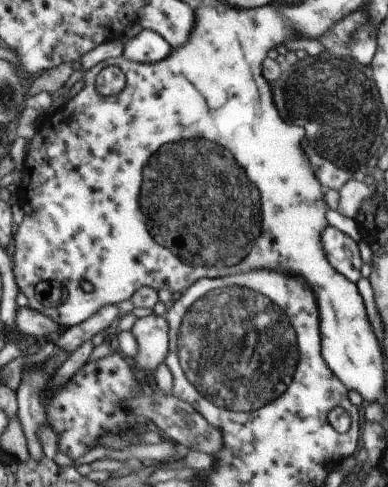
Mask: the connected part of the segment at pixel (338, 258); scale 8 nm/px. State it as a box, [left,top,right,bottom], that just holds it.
[321,226,362,283]

